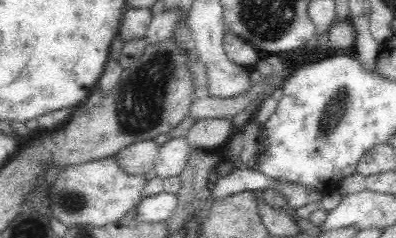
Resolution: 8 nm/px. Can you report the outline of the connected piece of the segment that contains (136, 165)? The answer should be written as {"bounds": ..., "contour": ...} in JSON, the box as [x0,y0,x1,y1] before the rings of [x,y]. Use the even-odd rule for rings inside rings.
{"bounds":[115,139,158,176],"contour":[[[150,139],[126,146],[115,158],[120,168],[128,175],[153,176],[158,154],[158,144],[154,139]]]}

